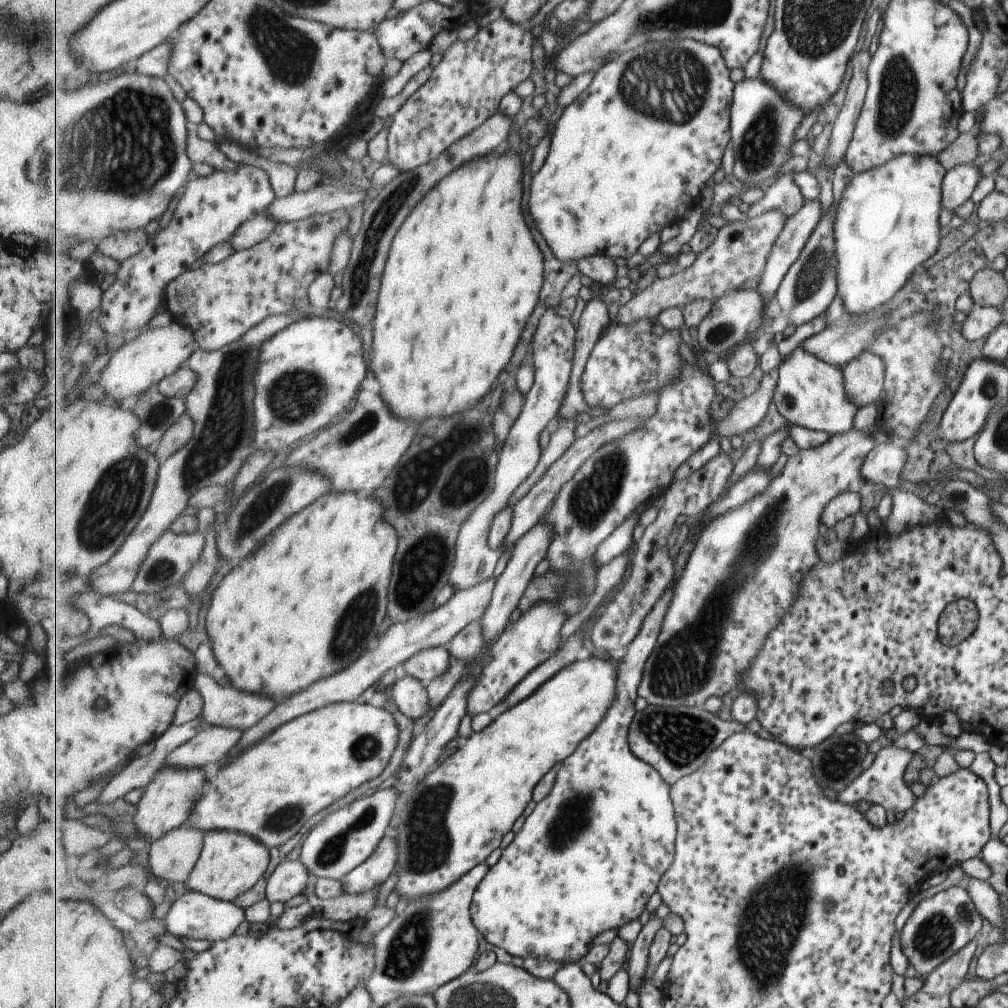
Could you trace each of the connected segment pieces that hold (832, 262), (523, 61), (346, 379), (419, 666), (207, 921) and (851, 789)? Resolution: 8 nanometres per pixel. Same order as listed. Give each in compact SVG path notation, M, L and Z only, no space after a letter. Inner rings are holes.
M845 156L833 171L834 198L830 208L828 208L829 212L826 212L825 216L821 218L820 224L814 229L814 234L806 245L802 256L792 266L778 291L777 299L782 311L770 325L770 329L775 334L786 332L786 328L790 328L792 325L798 327L814 320L816 316L827 310L837 294L838 261L835 255L835 216L838 203L843 197L846 187L854 178L855 172L846 164Z
M501 16L484 29L479 29L471 39L464 42L458 40L450 50L446 50L428 80L393 115L387 136L387 152L392 164L400 167L401 172L417 169L436 160L467 134L480 129L500 110L500 102L506 94L510 94L520 83L532 78L534 41L534 36L524 30L522 25Z
M312 317L298 321L278 333L262 349L263 360L255 383L258 386L255 402L257 425L254 446L265 451L280 452L306 436L316 435L334 418L341 418L352 406L370 370L364 356L364 338L354 334L352 323L334 317Z
M447 647L426 649L406 661L401 671L428 683L449 671L451 656Z
M190 891L177 900L166 918L169 930L176 937L185 939L208 939L213 943L230 940L246 920L246 909L212 895Z
M894 745L881 748L877 753L874 761L869 769L866 769L856 781L850 783L840 794L835 798L842 803L854 805L857 802L868 801L874 805L878 804L886 810L891 817L895 812L905 813L910 810L915 800L915 794L910 790L910 787L904 782L903 774L906 766L912 760L914 753L909 750L904 750Z

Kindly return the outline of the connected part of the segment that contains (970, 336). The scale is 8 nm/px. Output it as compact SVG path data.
M974 305L961 324L962 334L970 341L983 341L1002 320L1001 309Z

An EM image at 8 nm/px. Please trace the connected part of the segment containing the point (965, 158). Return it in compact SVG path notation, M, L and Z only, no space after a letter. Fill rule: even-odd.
M972 132L960 133L941 153L937 154L937 161L947 171L958 165L972 164L979 155L978 143L978 137Z

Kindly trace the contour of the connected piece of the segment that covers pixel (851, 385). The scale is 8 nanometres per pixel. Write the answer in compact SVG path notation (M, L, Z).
M868 348L843 366L845 389L859 406L875 403L882 394L885 362Z

